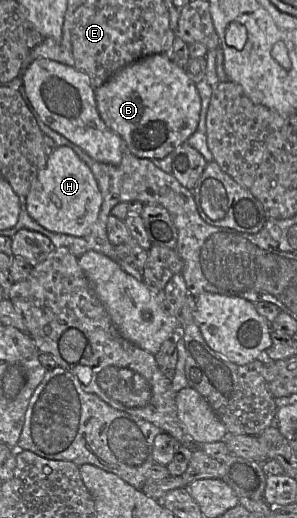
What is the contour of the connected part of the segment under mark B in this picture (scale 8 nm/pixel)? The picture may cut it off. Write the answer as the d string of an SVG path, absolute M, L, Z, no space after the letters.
M163 54L150 55L123 67L95 89L95 98L102 120L122 138L126 149L136 157L165 158L185 144L198 128L201 98L197 91L197 84L182 67Z

